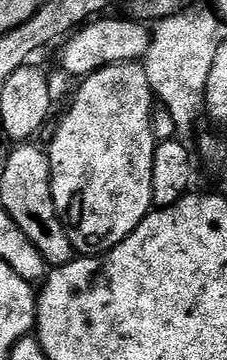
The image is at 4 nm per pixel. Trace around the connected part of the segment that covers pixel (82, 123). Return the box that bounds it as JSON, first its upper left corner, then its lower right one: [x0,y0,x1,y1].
[47,63,158,256]

